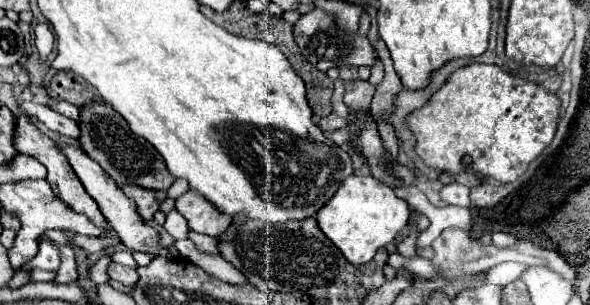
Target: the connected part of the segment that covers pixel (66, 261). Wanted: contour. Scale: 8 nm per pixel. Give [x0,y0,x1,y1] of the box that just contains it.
[54,245,78,284]

